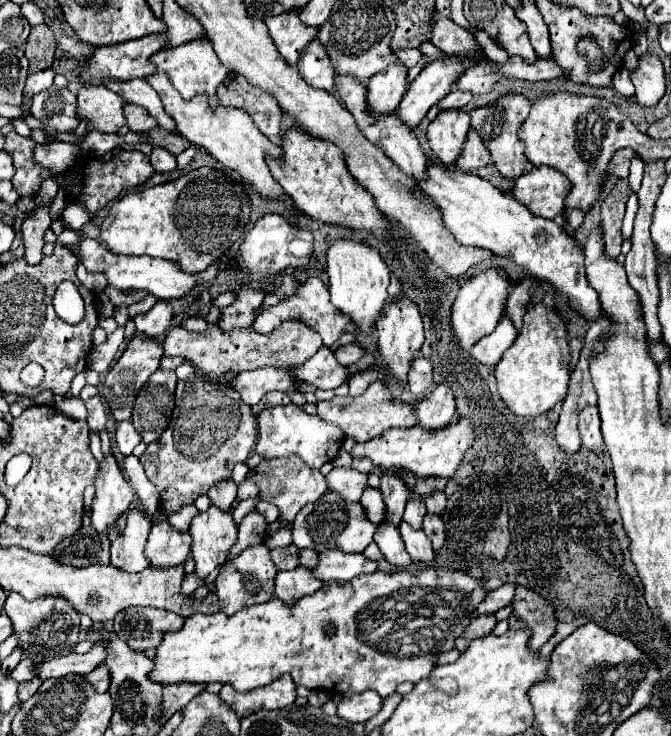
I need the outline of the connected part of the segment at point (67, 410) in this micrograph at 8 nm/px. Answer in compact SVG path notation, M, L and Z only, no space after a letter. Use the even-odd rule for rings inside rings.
M73 397L73 399L63 399L61 403L55 405L57 411L61 411L63 415L71 417L71 419L87 419L87 409L85 409L85 403L83 399L79 397Z

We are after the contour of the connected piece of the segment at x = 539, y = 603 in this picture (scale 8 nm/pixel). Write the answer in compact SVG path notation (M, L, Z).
M517 587L515 599L513 599L513 613L509 617L511 629L533 629L531 637L531 649L539 651L553 635L557 627L555 609L549 605L547 599L537 595L533 589Z

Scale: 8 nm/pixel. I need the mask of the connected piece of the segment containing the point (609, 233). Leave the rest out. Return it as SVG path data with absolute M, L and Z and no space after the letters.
M627 179L617 181L611 189L611 193L601 203L601 227L603 227L603 241L605 251L609 257L617 257L621 253L621 225L625 215L625 201L629 199L631 189L627 185Z

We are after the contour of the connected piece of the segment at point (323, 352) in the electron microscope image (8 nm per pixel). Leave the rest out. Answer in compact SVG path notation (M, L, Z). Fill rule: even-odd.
M321 347L303 367L295 369L295 373L301 381L311 383L317 389L337 389L353 377L347 367L339 365L333 349L329 347Z

